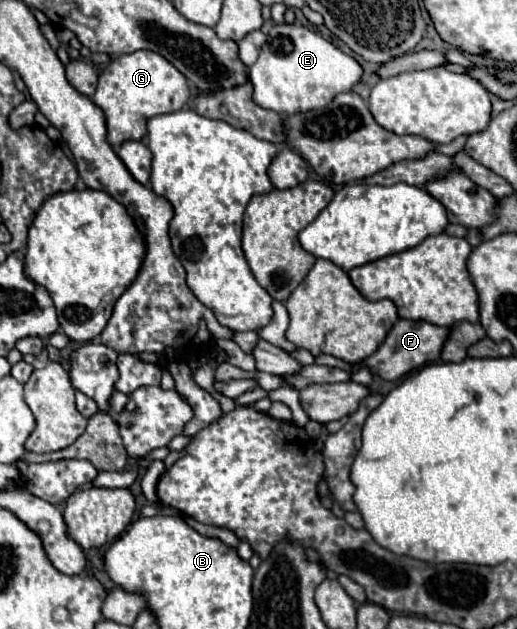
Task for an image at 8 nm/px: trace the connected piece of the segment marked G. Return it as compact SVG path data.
M135 51L113 59L99 75L99 85L93 95L93 103L105 113L107 141L111 147L119 147L123 141L131 139L141 141L147 135L147 121L151 117L179 111L187 101L187 79L155 51Z

